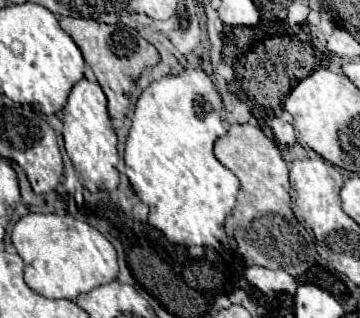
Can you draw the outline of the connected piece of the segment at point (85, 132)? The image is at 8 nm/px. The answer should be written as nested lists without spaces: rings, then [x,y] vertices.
[[[82,79],[74,85],[68,103],[64,107],[64,143],[66,153],[72,159],[82,185],[90,191],[114,191],[118,187],[118,151],[116,151],[116,133],[112,129],[108,109],[106,109],[106,95],[102,93],[98,83]]]

